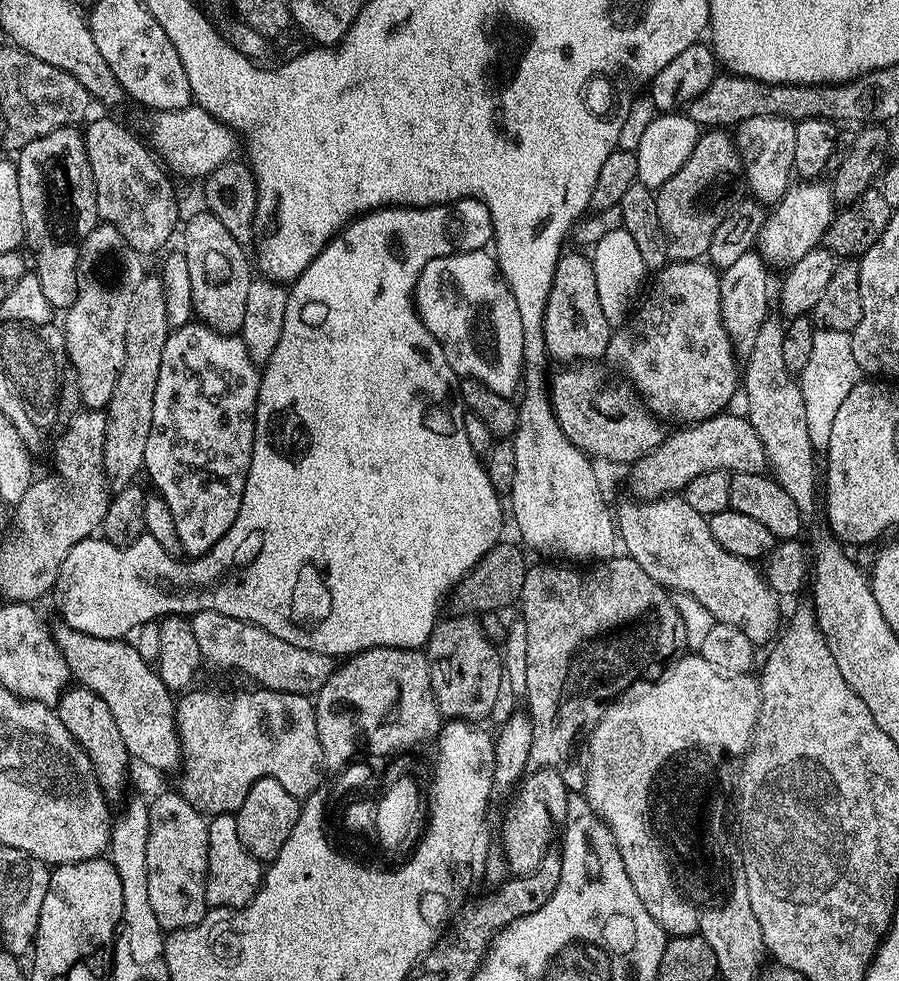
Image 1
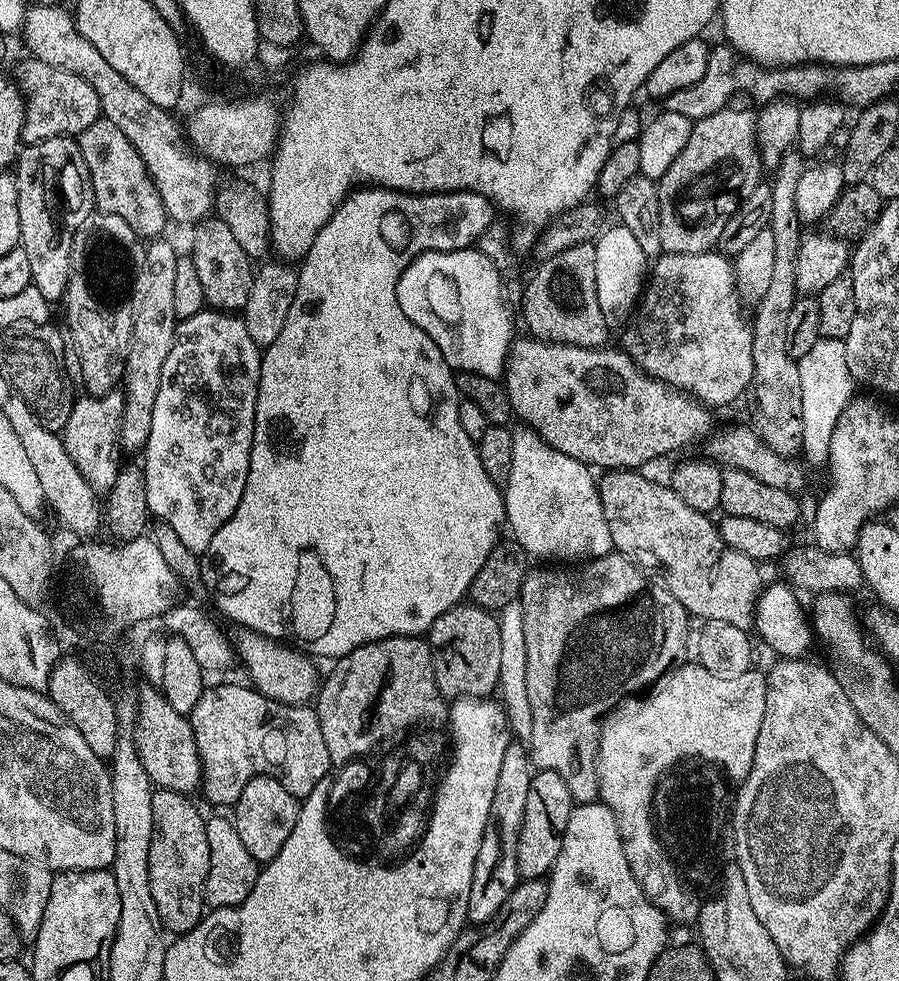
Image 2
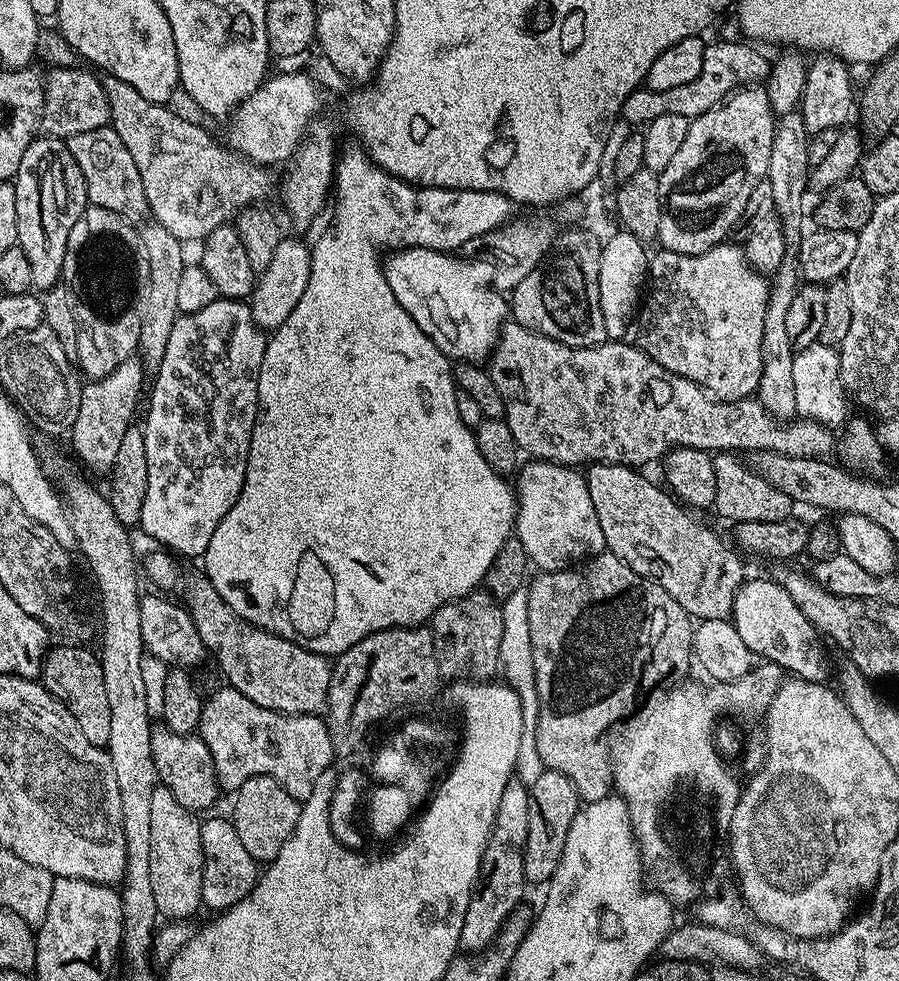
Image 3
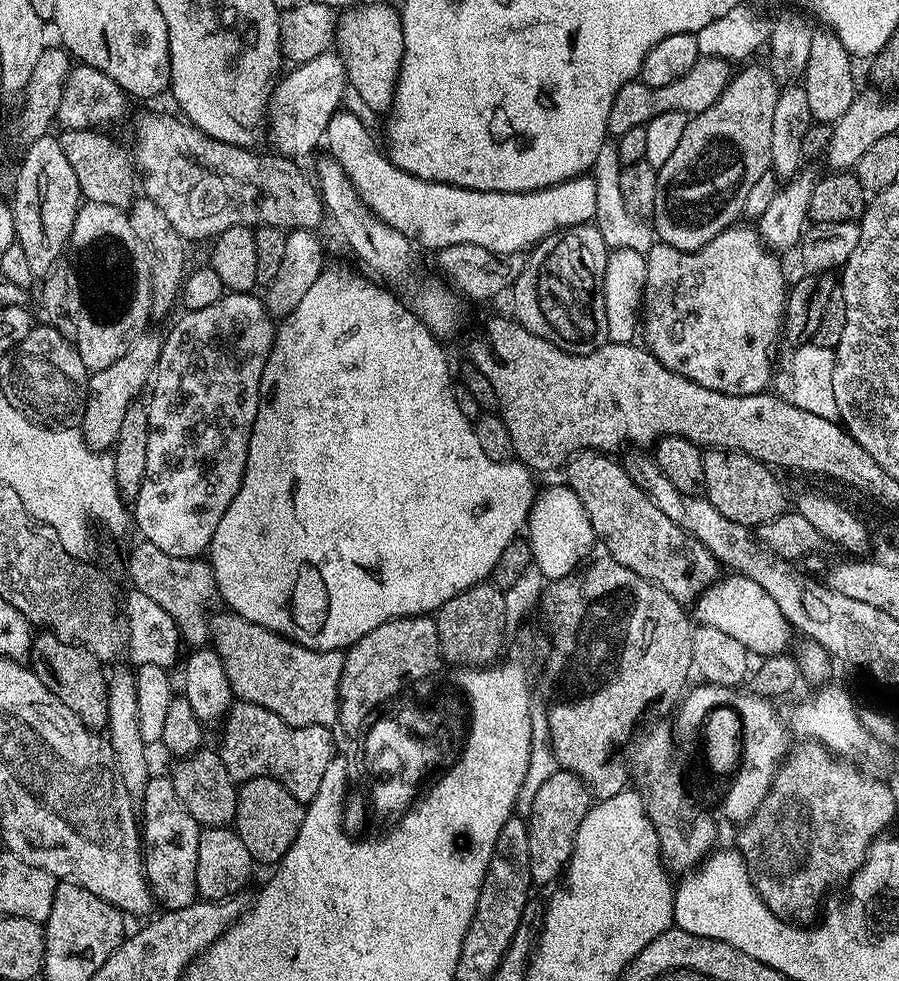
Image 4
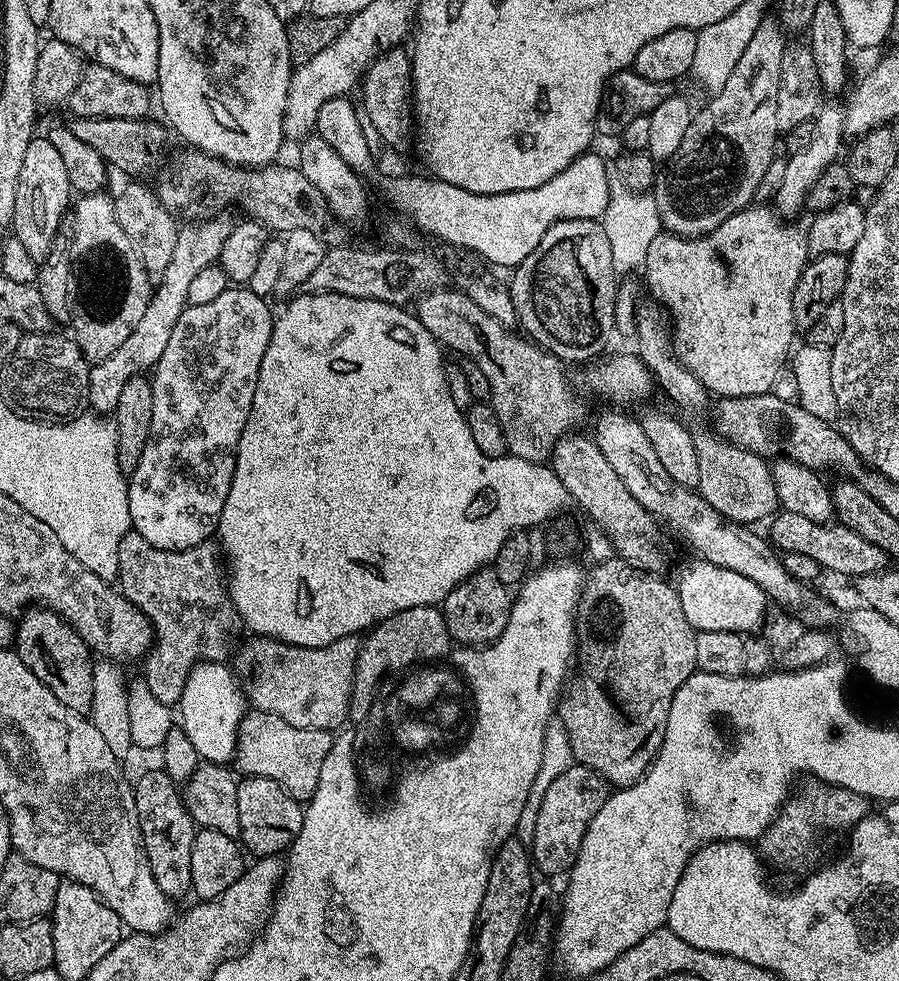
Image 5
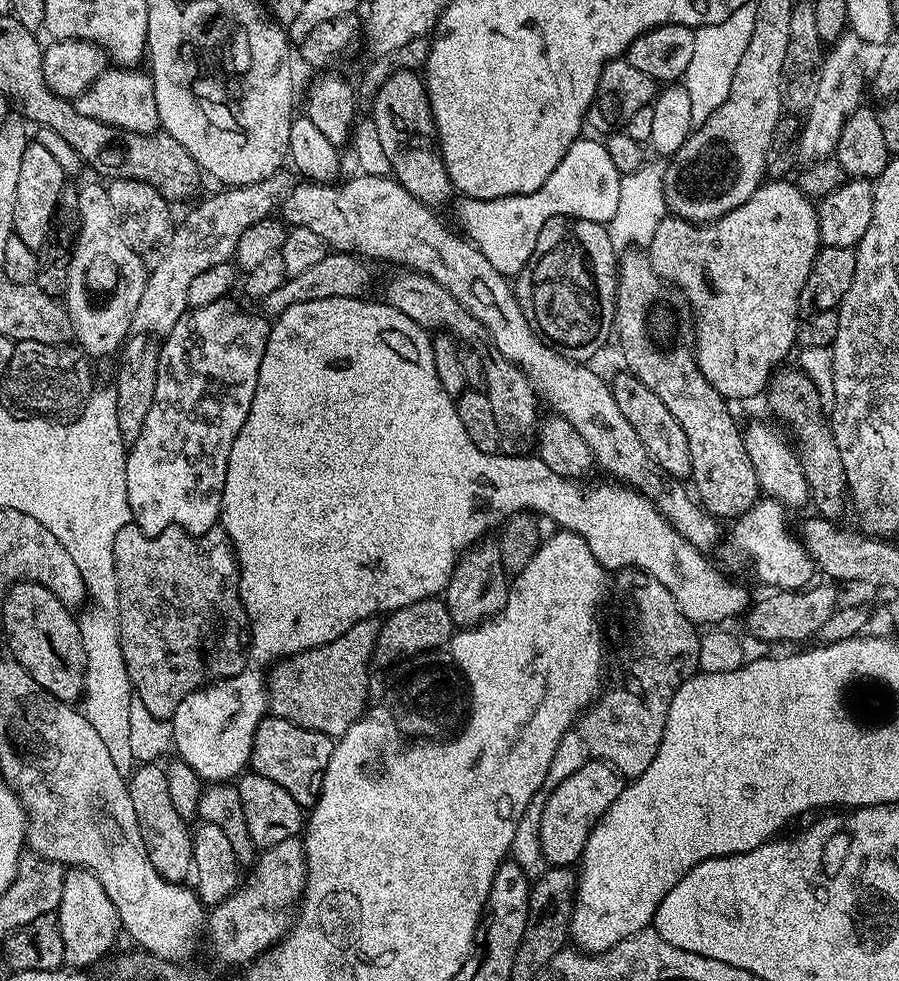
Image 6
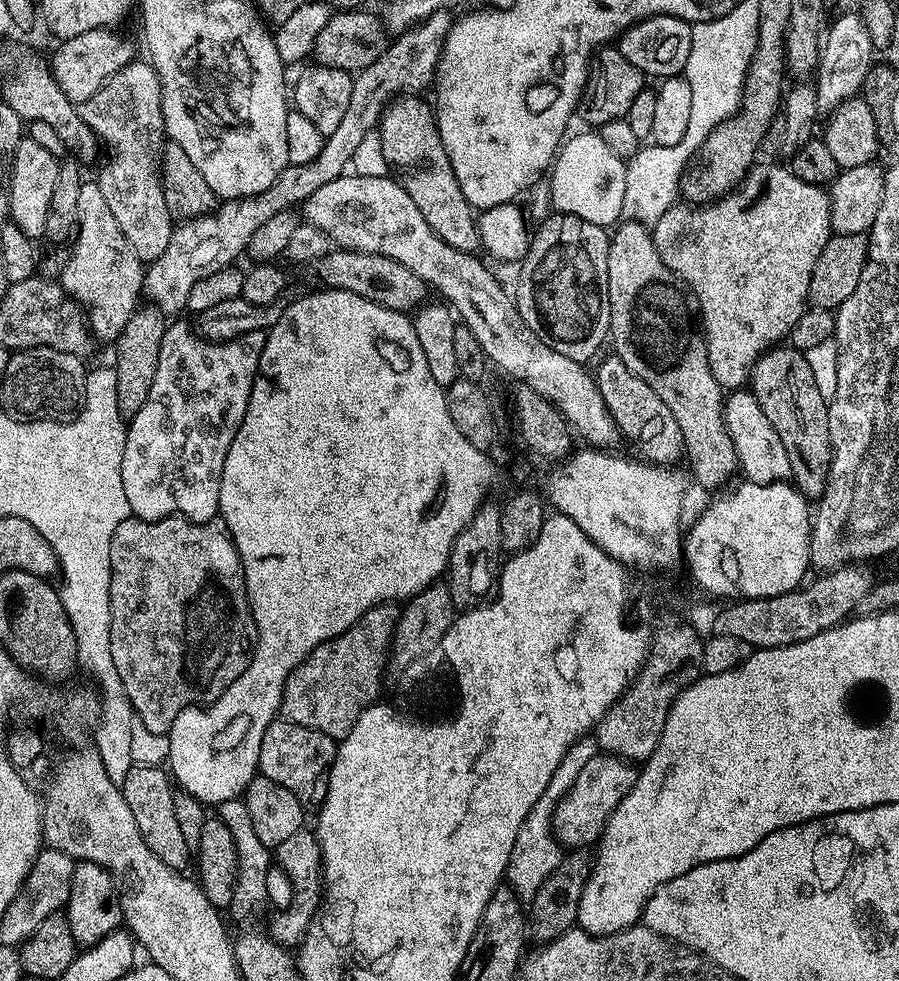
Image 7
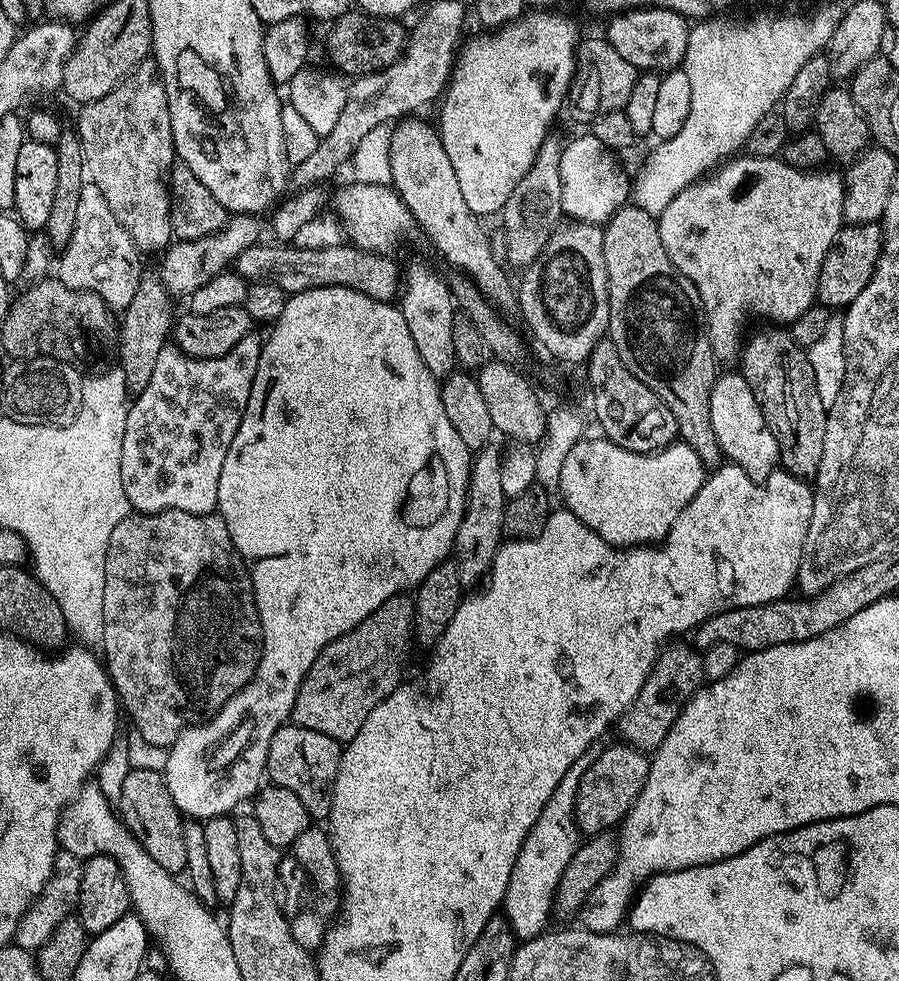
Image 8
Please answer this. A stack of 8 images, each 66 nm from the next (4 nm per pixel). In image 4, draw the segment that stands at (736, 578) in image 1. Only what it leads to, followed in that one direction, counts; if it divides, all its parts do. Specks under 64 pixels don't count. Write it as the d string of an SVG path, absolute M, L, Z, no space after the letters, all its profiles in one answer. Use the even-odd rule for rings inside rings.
M578 452L566 465L566 483L578 494L586 514L596 531L596 539L611 559L634 570L651 584L657 584L679 604L691 605L700 593L715 584L722 566L682 526L670 522L645 492L630 478L623 463L616 464L611 455L603 452Z

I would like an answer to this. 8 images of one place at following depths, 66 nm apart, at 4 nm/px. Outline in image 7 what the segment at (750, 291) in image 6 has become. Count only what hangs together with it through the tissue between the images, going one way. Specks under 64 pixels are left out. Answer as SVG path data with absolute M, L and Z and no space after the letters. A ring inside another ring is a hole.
M780 162L775 163L757 163L748 171L748 175L741 180L739 188L729 192L728 195L720 200L713 200L710 204L701 204L699 206L693 206L687 202L677 203L670 210L666 210L666 214L662 214L662 218L658 218L650 228L652 241L662 258L662 262L666 262L668 269L692 289L692 293L695 294L696 300L700 303L702 331L704 333L704 341L708 344L710 370L717 382L720 383L721 389L724 390L743 389L751 381L752 367L758 362L761 354L767 352L769 348L779 345L783 341L780 339L783 336L785 339L791 333L792 327L798 322L798 318L809 303L810 278L814 271L814 266L817 265L818 256L822 253L829 237L833 235L833 230L830 226L831 195L819 184L802 182L802 178L798 178L792 173L791 167L785 166Z

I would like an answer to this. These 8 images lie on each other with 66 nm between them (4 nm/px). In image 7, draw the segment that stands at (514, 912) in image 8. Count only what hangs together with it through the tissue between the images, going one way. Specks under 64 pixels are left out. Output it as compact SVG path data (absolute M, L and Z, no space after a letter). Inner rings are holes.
M591 735L581 736L580 739L575 740L566 750L566 758L562 758L562 762L558 764L558 770L554 770L554 778L550 778L546 790L542 790L542 798L534 802L530 814L526 814L522 826L518 826L518 838L514 838L514 850L510 850L506 882L521 901L531 901L532 897L538 894L542 884L550 878L550 874L558 870L562 845L552 829L554 810L558 802L562 802L566 790L574 786L574 781L578 779L579 772L586 767L586 762L590 762L590 758L594 758L597 754L598 745Z

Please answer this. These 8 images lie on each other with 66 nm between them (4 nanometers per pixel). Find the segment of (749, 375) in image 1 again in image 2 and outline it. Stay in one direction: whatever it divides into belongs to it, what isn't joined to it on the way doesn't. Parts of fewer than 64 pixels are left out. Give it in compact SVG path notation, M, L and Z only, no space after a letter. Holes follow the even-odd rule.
M789 150L778 162L774 170L776 178L771 179L772 197L774 198L774 210L772 211L772 223L770 225L774 234L774 270L770 277L770 286L766 294L754 306L753 314L750 316L752 325L752 345L754 346L754 374L752 375L752 387L750 397L756 403L756 421L754 427L760 433L761 438L778 454L789 458L801 455L804 443L802 442L802 386L798 379L798 361L790 358L786 351L786 325L789 320L791 307L794 306L798 293L796 290L795 262L796 255L800 249L802 239L802 221L798 218L798 210L794 202L794 193L798 191L798 178L802 178L806 167L806 158L798 150Z

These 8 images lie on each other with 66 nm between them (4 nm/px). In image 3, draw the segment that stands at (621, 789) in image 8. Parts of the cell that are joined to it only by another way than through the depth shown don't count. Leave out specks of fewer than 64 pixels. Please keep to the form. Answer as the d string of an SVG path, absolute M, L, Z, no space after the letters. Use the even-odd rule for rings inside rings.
M545 770L528 788L528 805L530 826L524 851L524 879L529 885L544 886L552 879L554 870L558 870L562 846L566 846L566 834L570 834L570 822L574 822L574 814L582 806L582 801L566 774Z

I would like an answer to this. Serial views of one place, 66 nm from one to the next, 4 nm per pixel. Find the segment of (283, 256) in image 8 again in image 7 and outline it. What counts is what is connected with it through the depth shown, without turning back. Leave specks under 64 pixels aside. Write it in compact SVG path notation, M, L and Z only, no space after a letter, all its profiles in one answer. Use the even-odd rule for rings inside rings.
M349 248L330 250L322 258L311 261L312 276L324 283L327 289L341 288L355 296L366 298L378 306L386 306L395 312L411 313L429 299L430 289L414 270L406 270L402 262L386 258L382 254L351 252ZM428 296L428 297L427 297Z

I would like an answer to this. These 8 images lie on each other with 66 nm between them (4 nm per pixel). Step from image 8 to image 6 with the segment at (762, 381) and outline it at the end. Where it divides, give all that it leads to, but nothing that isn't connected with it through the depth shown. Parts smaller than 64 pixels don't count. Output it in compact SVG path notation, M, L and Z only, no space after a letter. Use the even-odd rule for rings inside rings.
M781 366L772 373L766 389L768 408L778 419L785 420L800 439L795 441L794 447L806 474L811 507L816 507L813 509L825 518L838 518L836 516L842 515L844 508L846 512L848 485L844 483L844 467L832 437L832 425L810 378L806 378L799 366L788 367Z

